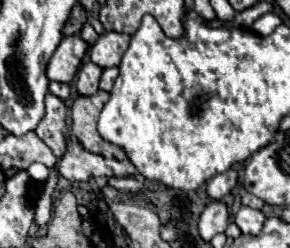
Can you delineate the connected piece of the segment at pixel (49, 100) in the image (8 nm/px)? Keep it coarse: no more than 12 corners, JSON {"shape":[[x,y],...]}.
{"shape":[[46,96],[46,114],[34,132],[56,158],[68,144],[66,106]]}

